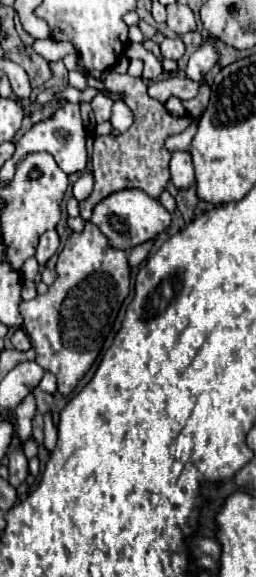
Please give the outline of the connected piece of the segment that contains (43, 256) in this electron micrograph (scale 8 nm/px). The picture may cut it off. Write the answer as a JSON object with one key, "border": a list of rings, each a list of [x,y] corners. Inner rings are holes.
{"border":[[[52,229],[40,237],[40,243],[36,247],[36,261],[44,265],[56,251],[58,251],[58,233]]]}

